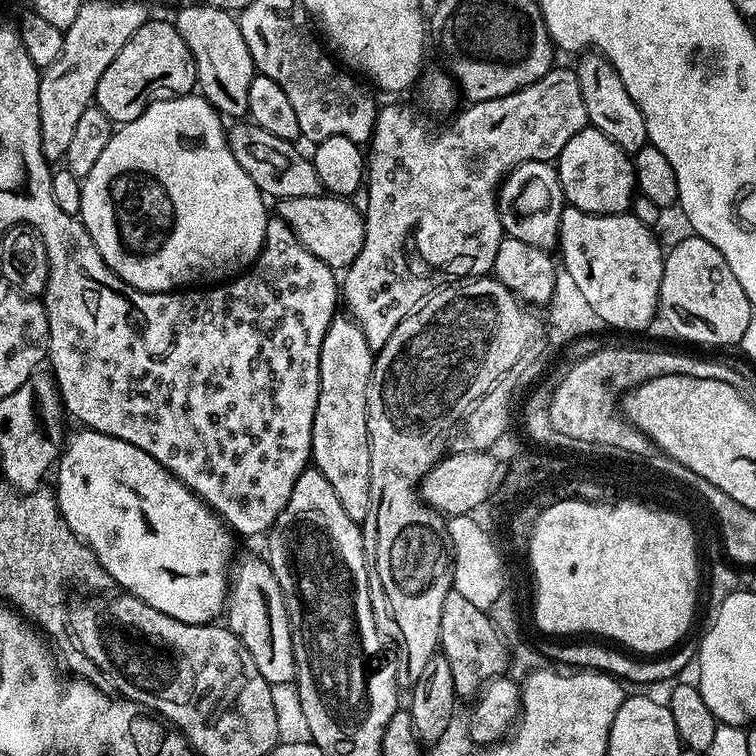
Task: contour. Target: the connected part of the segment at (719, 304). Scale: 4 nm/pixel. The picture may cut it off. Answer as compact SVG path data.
M688 234L671 249L667 249L662 270L659 315L692 344L739 345L746 326L754 318L754 306L742 290L742 282L734 278L730 262L710 242Z

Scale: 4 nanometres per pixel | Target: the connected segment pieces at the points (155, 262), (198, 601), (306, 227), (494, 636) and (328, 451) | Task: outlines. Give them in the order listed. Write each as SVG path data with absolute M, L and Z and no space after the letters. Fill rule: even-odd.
M200 94L154 100L134 122L113 131L98 162L82 179L81 222L106 266L140 292L215 286L241 275L264 247L270 219L266 197L231 153L223 123L213 104Z
M81 427L79 431L73 436L71 433L67 437L59 461L54 468L56 504L60 508L62 518L70 526L76 539L84 541L91 548L97 561L109 572L113 585L120 586L121 584L124 587L121 589L127 595L137 596L142 602L154 606L154 610L162 610L162 614L170 614L170 618L178 618L178 622L186 622L187 624L213 623L219 617L216 615L219 612L221 615L225 611L230 587L230 565L234 560L234 551L232 552L234 536L228 525L199 496L195 496L173 472L163 468L154 458L150 458L150 454L146 454L146 450L138 450L138 446L134 446L130 442L122 442L122 438L114 438L110 434L95 432L93 428Z
M323 195L314 197L294 197L280 200L279 219L284 220L294 231L296 237L314 254L314 258L322 258L326 266L334 270L347 270L358 258L364 241L364 214L351 206L344 208L328 208Z
M456 591L446 594L442 605L439 651L450 662L457 697L475 697L495 676L509 671L510 654L504 649L505 637L487 611L478 609Z
M338 314L322 338L318 406L314 410L311 463L334 488L339 502L352 520L362 522L370 509L370 442L368 441L368 383L372 373L374 350L366 342L366 334L347 314Z

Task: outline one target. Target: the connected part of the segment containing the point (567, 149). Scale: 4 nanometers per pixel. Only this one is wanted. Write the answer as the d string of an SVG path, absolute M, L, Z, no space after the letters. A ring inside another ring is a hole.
M586 127L560 151L554 167L560 176L564 199L571 207L595 216L609 216L628 212L636 191L636 175L632 169L632 156L620 149L606 134L594 127Z

